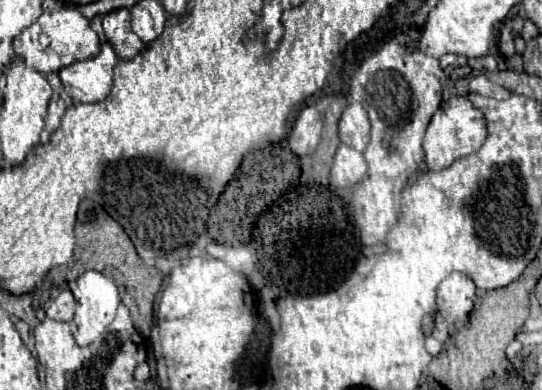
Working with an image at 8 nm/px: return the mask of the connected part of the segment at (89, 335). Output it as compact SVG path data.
M89 270L77 278L77 310L75 340L79 346L93 344L113 322L119 308L119 290L111 276Z

